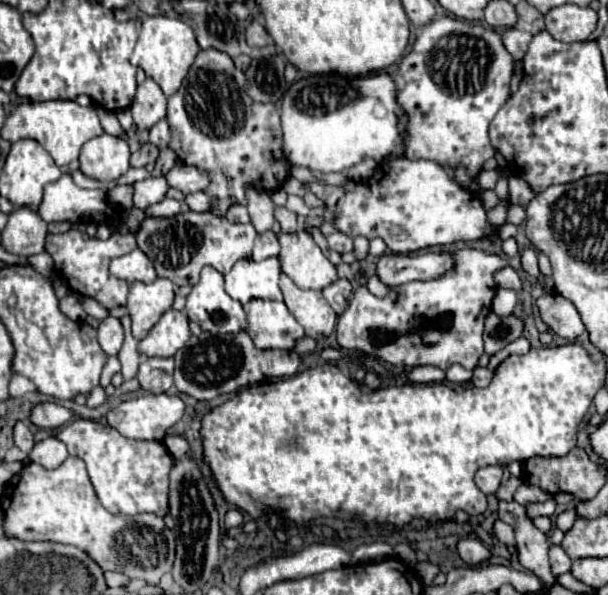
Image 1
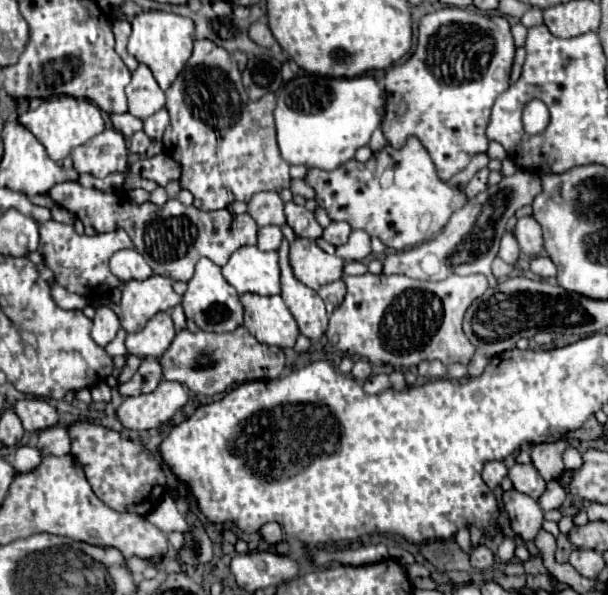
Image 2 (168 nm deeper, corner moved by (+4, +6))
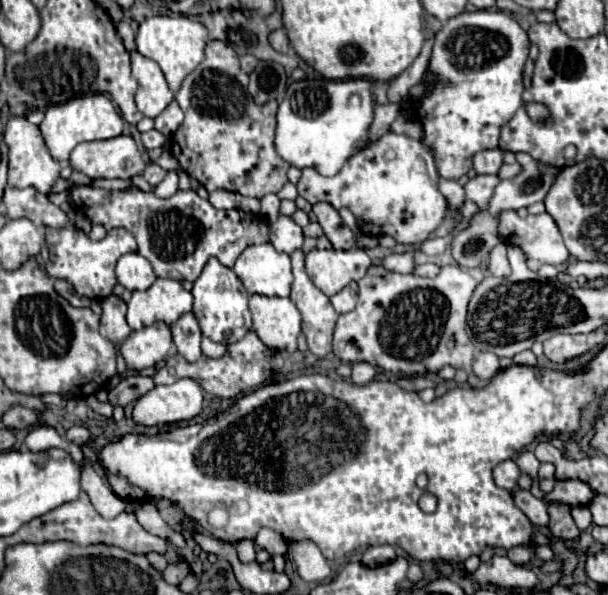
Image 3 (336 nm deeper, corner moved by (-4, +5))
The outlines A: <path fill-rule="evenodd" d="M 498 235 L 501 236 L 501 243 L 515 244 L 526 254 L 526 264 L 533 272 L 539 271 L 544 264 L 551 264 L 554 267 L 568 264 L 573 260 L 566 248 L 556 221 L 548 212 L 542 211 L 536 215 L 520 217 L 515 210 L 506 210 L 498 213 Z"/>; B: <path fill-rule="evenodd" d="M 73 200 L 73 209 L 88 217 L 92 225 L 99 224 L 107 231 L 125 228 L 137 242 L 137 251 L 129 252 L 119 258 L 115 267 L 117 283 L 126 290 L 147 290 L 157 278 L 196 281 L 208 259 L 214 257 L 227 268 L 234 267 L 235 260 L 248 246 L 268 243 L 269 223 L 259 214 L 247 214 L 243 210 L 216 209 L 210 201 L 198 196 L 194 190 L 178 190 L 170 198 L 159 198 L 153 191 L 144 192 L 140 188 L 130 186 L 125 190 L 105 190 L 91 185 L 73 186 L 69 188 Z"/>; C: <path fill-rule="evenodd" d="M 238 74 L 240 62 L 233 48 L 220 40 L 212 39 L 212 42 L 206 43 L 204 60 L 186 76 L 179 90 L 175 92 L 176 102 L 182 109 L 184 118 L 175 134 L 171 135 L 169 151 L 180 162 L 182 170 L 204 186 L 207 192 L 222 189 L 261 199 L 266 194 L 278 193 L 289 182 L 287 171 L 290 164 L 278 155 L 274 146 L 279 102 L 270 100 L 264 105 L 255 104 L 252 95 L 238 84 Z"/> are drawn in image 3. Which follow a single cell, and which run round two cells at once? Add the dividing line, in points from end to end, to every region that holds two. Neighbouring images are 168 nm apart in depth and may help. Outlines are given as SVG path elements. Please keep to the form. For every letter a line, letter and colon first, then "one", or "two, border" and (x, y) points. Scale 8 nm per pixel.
A: one
B: two, border (136, 251), (149, 262), (157, 277)
C: one

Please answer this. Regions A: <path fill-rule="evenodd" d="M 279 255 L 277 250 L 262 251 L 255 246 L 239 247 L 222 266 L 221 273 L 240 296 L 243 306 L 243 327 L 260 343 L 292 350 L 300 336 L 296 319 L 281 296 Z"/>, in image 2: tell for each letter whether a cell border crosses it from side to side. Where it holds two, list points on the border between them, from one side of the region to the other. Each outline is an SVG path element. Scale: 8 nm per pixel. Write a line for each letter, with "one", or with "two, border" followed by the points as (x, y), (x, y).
A: two, border (280, 294), (263, 295), (246, 292), (240, 296)

